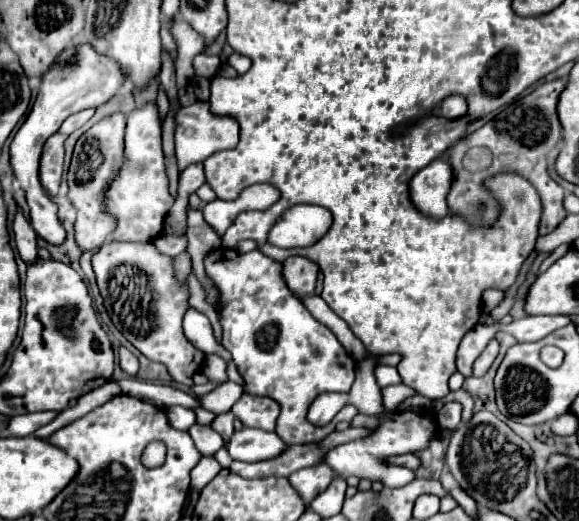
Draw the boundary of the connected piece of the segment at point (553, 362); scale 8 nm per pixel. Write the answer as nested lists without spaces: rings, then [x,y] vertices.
[[[546,346],[546,348],[542,350],[542,360],[544,360],[550,368],[558,368],[560,362],[562,362],[562,352],[560,352],[558,348],[554,348],[554,346]]]

